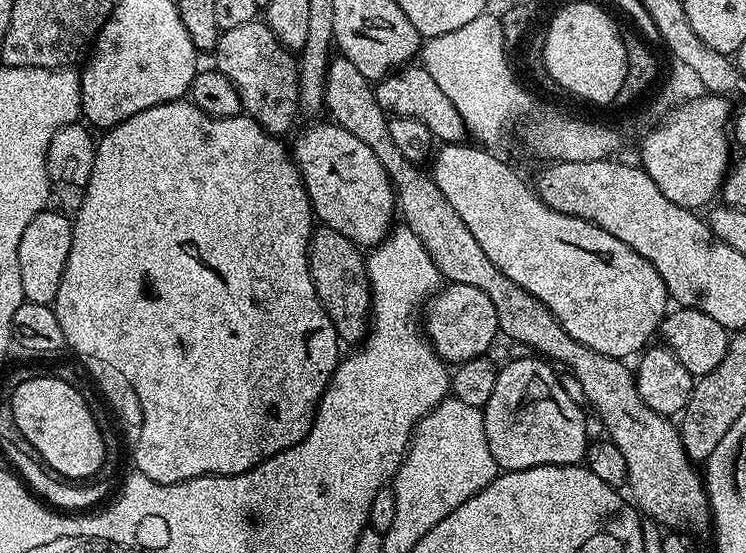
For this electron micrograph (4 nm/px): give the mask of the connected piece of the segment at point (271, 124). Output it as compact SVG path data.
M259 19L246 22L246 26L234 26L234 30L223 30L216 40L214 57L215 71L226 74L240 95L240 107L252 120L258 121L266 131L277 138L287 137L298 113L300 82L298 79L298 60L289 49L281 44L279 38Z

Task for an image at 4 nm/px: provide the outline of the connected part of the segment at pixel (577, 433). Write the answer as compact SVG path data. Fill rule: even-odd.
M529 357L499 369L494 392L483 406L490 454L501 471L580 464L590 443L584 412L562 386L552 366L541 357Z

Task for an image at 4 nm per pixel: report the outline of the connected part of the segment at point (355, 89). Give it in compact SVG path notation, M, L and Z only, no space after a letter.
M336 54L329 59L324 79L324 107L327 115L332 115L329 117L335 123L350 130L350 134L354 134L354 138L362 138L362 142L366 142L366 146L370 146L370 150L374 150L378 162L382 162L386 174L392 180L399 215L404 215L403 223L414 230L414 234L418 234L418 238L426 246L430 258L438 266L441 277L453 284L478 286L478 290L482 290L482 294L486 294L486 298L490 298L490 302L494 302L494 310L498 314L498 326L503 335L508 335L516 344L525 344L526 347L533 348L531 350L533 353L539 354L549 361L561 360L576 375L576 380L580 383L585 398L592 403L593 410L600 415L600 420L604 423L605 430L608 431L605 432L607 439L612 440L614 446L618 446L618 450L622 450L622 455L626 458L626 474L628 475L626 488L627 491L632 491L631 503L647 519L656 521L657 524L668 530L684 530L680 528L686 527L687 524L692 528L709 527L710 509L706 480L701 469L699 472L696 469L699 467L686 454L679 427L669 417L650 410L650 406L646 406L646 402L642 402L642 394L638 394L633 369L627 368L624 365L627 363L623 359L598 354L598 350L590 350L586 346L582 346L582 342L570 338L570 334L566 334L566 330L558 322L558 318L554 318L554 314L545 304L538 302L538 298L534 298L534 294L522 290L522 286L510 282L510 278L506 278L506 274L502 274L502 270L498 270L498 266L494 266L494 262L490 262L490 258L486 258L482 246L478 246L474 234L470 234L470 230L466 230L466 222L462 222L462 218L458 218L454 206L450 206L450 202L446 202L446 197L442 195L442 190L438 190L431 175L426 174L425 169L423 172L420 169L423 167L408 160L406 154L402 154L402 150L398 150L398 146L394 146L394 142L388 136L389 117L378 106L373 85L354 67L354 62L350 62L350 58Z

